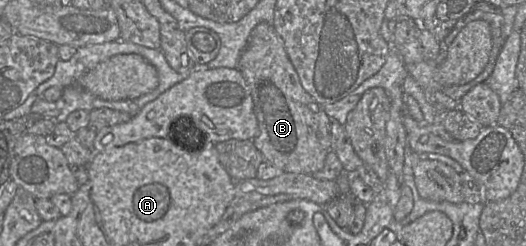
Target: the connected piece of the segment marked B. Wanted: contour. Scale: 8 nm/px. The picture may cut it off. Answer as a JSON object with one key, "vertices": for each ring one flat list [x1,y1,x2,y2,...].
{"vertices":[[261,22,254,27,237,69,242,73,250,89,259,127,259,135,253,139,253,142,262,153,265,162,271,163,284,173,312,175,320,171,331,150,331,119,324,111,324,106,303,88,298,73,272,23]]}

